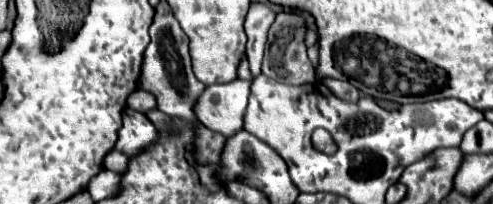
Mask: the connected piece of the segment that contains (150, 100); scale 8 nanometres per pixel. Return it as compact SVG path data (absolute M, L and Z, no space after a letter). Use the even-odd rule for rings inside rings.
M137 88L129 94L127 106L133 108L133 110L139 110L139 112L149 112L149 110L157 108L157 102L155 102L155 96L151 92L145 92L145 90Z

